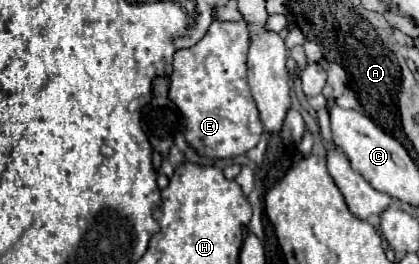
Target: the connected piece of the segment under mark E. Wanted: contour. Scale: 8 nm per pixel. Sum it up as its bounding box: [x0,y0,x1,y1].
[170,22,264,158]

